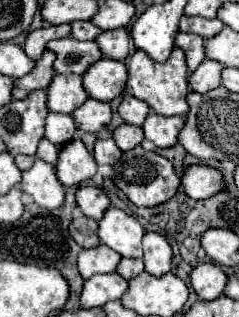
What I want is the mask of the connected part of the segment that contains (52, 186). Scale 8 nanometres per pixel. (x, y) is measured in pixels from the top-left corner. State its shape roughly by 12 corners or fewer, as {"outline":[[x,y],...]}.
{"outline":[[36,160],[18,186],[46,210],[64,202],[56,170]]}

